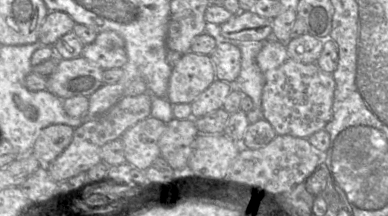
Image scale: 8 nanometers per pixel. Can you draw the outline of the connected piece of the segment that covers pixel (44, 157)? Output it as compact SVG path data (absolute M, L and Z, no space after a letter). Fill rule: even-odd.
M50 125L40 132L32 153L43 165L48 165L69 146L73 134L74 128L68 125Z

